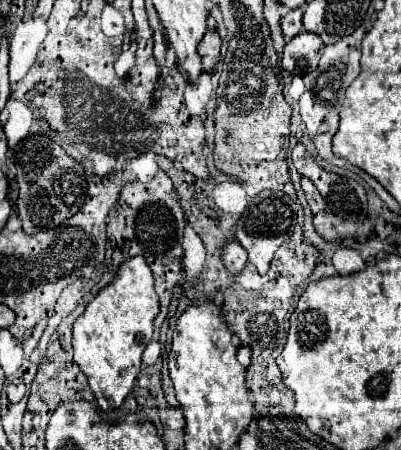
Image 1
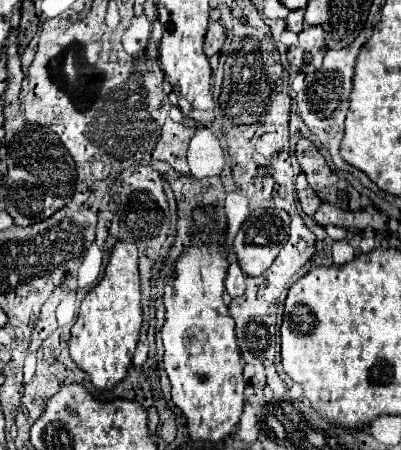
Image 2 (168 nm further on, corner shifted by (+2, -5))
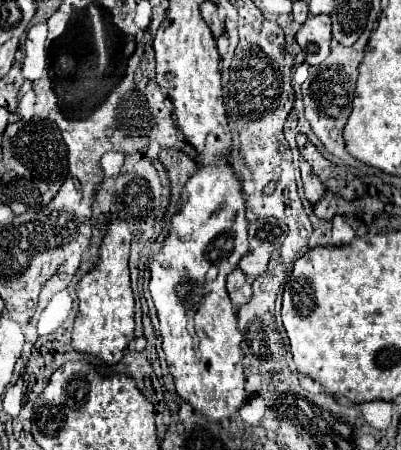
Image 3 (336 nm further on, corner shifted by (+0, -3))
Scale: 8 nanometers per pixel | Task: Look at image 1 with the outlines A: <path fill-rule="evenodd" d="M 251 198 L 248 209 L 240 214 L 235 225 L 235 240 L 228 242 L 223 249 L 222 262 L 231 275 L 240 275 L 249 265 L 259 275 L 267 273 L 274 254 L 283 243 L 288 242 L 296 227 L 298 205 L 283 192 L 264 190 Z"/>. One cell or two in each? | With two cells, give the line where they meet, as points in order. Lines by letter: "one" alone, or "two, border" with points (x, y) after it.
A: two, border (235, 240), (246, 252), (248, 265)

